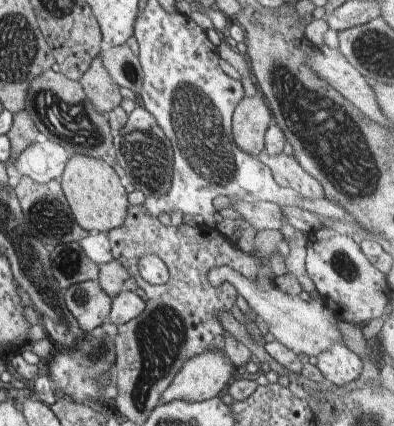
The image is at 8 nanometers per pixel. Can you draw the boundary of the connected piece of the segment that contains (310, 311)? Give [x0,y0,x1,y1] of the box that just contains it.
[208,265,344,357]

